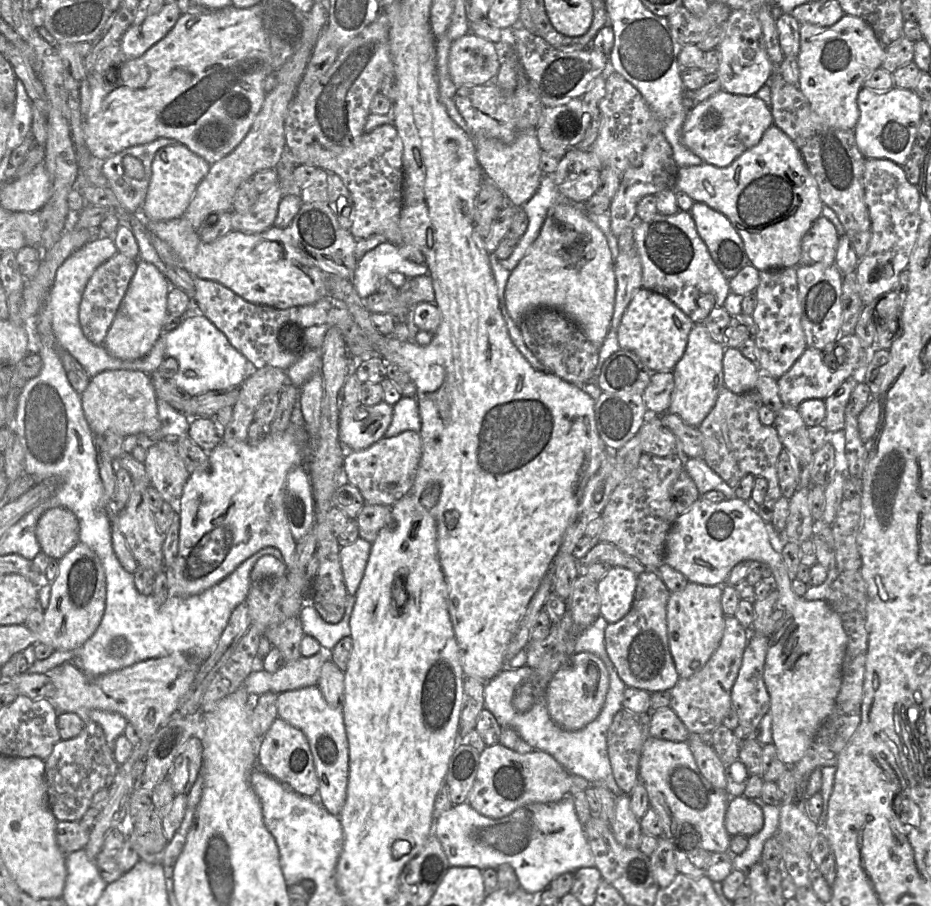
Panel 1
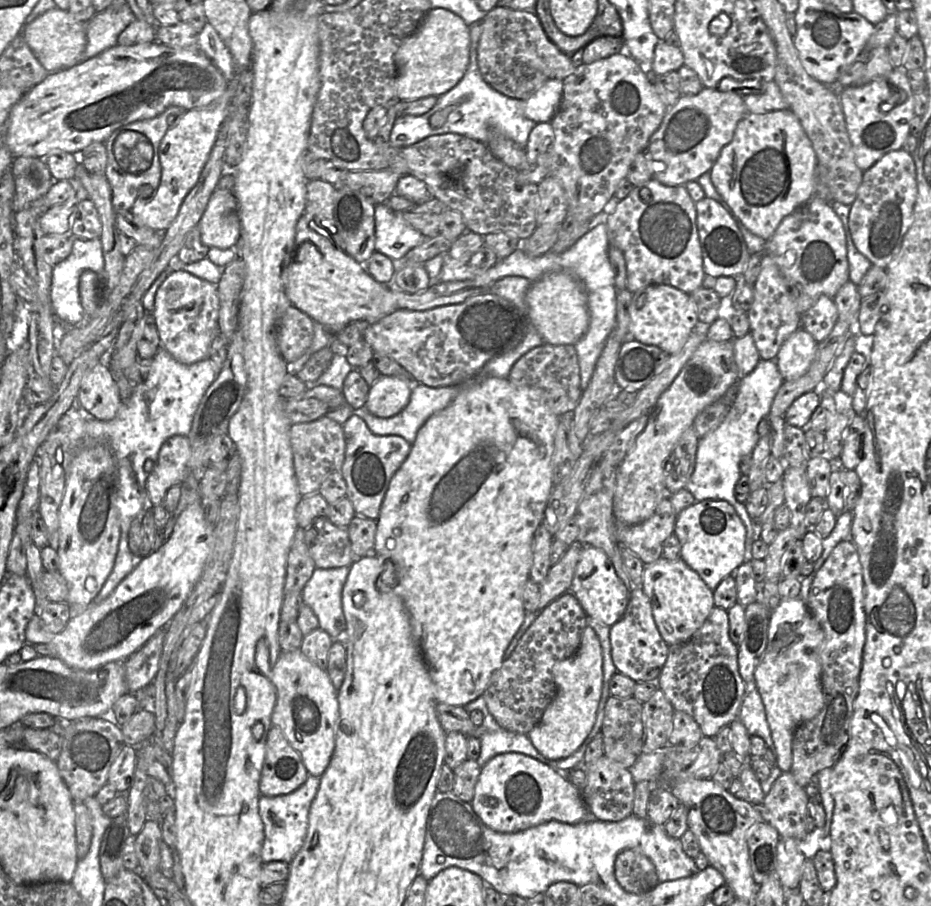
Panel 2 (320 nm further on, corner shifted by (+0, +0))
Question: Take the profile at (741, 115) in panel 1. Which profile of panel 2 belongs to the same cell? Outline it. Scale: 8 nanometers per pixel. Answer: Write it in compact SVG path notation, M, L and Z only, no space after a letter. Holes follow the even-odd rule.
M703 87L703 89L695 95L681 95L680 98L672 106L669 106L664 118L658 127L658 129L651 135L646 150L644 152L645 157L648 159L647 166L652 175L651 179L655 179L665 185L685 185L689 181L697 180L702 174L709 172L720 155L722 149L730 143L734 136L734 132L738 123L749 113L744 97L734 92L722 92L716 89Z

